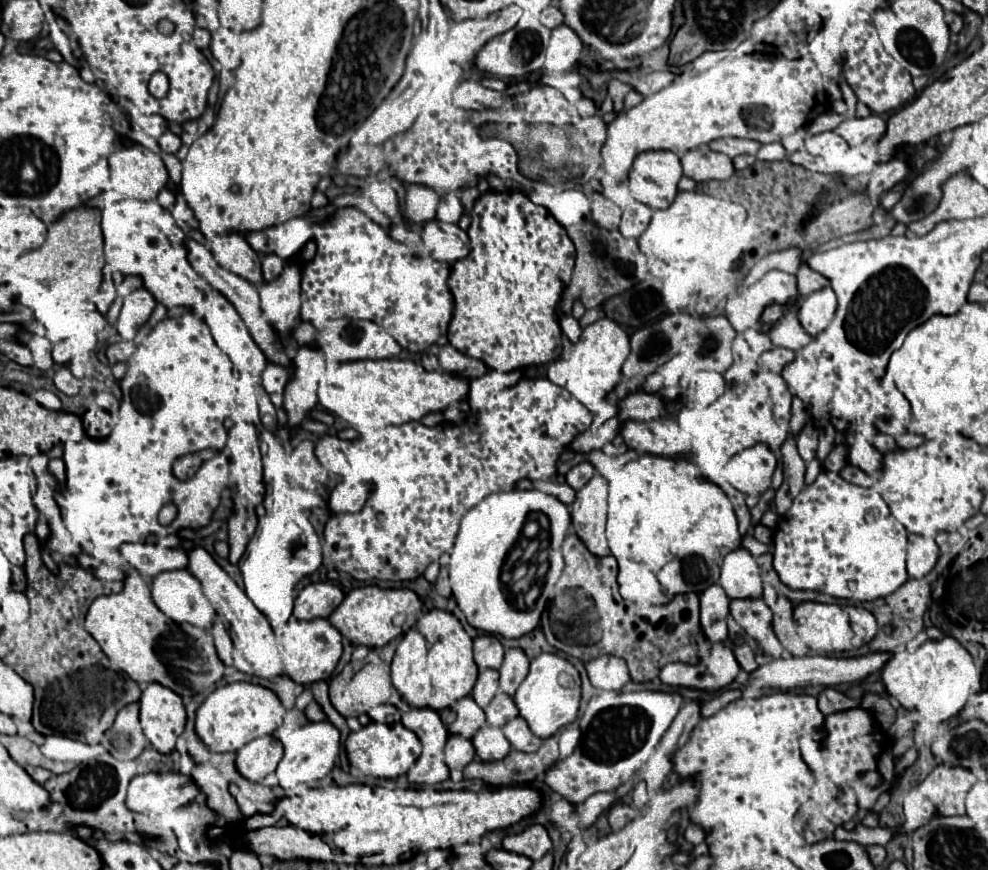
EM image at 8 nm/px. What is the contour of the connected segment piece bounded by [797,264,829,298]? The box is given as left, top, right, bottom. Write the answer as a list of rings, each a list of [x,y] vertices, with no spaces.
[[[803,264],[797,272],[797,282],[799,282],[799,294],[805,298],[807,294],[823,288],[829,284],[827,278],[823,278],[821,274],[817,274],[815,270],[811,270],[807,264]]]

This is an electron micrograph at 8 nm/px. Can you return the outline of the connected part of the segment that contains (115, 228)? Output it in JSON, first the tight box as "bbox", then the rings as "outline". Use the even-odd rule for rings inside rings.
{"bbox":[101,200,267,376],"outline":[[[119,200],[103,206],[101,210],[101,230],[105,240],[105,262],[121,272],[123,276],[137,274],[145,282],[145,290],[153,294],[153,298],[165,308],[185,306],[191,308],[197,316],[205,320],[211,328],[211,336],[215,344],[231,358],[237,370],[251,372],[259,376],[267,366],[267,356],[255,344],[249,334],[247,324],[235,310],[235,306],[217,290],[213,290],[187,262],[185,238],[189,236],[171,224],[171,213],[159,206],[157,200],[137,202],[137,200]]]}

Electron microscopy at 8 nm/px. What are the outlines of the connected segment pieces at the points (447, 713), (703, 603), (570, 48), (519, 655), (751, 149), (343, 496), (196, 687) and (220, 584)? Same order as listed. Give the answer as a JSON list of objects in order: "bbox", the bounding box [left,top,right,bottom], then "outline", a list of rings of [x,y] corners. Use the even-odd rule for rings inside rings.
[{"bbox":[441,696,485,738],"outline":[[[471,696],[457,700],[451,708],[441,712],[441,720],[445,722],[445,728],[449,734],[459,734],[463,738],[473,738],[473,734],[485,724],[485,712],[475,704]],[[455,710],[455,720],[453,720]]]},{"bbox":[699,584,729,628],"outline":[[[713,584],[703,594],[699,594],[699,606],[703,628],[717,620],[725,620],[725,616],[729,614],[729,598],[719,584]]]},{"bbox":[545,24,583,72],"outline":[[[565,24],[557,26],[551,32],[551,40],[547,46],[547,58],[545,58],[545,70],[547,72],[567,72],[573,68],[581,56],[583,44],[579,36]]]},{"bbox":[499,648,529,696],"outline":[[[511,648],[507,650],[505,654],[505,660],[503,660],[503,666],[499,668],[499,674],[501,674],[501,680],[499,680],[499,688],[513,696],[517,686],[525,680],[525,674],[529,672],[529,658],[525,656],[523,650],[519,648]]]},{"bbox":[709,138,761,158],"outline":[[[719,138],[719,140],[713,140],[709,146],[715,152],[723,152],[729,158],[735,158],[739,154],[757,154],[757,150],[761,148],[761,142],[741,140],[741,138]]]},{"bbox":[329,482,369,512],"outline":[[[345,482],[337,484],[329,496],[329,510],[331,512],[359,512],[365,506],[365,500],[369,496],[369,488],[365,484],[353,484],[347,486]]]},{"bbox":[85,570,225,696],"outline":[[[125,570],[125,572],[127,572],[127,578],[125,578],[123,592],[117,596],[95,598],[85,618],[85,628],[99,642],[101,650],[135,682],[147,682],[147,684],[159,682],[171,688],[173,692],[177,692],[179,696],[195,696],[197,692],[219,682],[223,678],[225,666],[215,652],[211,632],[189,626],[189,624],[179,626],[173,620],[165,618],[165,614],[161,614],[161,610],[157,610],[157,606],[151,600],[151,586],[137,572],[131,572],[131,570]]]},{"bbox":[189,548,285,680],"outline":[[[195,548],[189,552],[189,572],[201,582],[207,598],[211,600],[219,620],[223,622],[227,634],[233,640],[233,660],[235,668],[245,674],[253,674],[257,678],[273,680],[277,676],[285,676],[281,666],[281,656],[275,646],[275,634],[267,622],[267,618],[253,606],[253,602],[245,596],[245,592],[231,580],[231,576],[211,558],[203,548]]]}]

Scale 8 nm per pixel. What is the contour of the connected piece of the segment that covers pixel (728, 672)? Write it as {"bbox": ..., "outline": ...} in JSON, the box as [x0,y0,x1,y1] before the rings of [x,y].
{"bbox":[661,644,741,692],"outline":[[[715,644],[715,654],[707,656],[699,664],[667,664],[661,670],[661,682],[667,686],[685,686],[715,692],[729,686],[737,678],[739,670],[741,668],[733,656],[733,646]]]}

